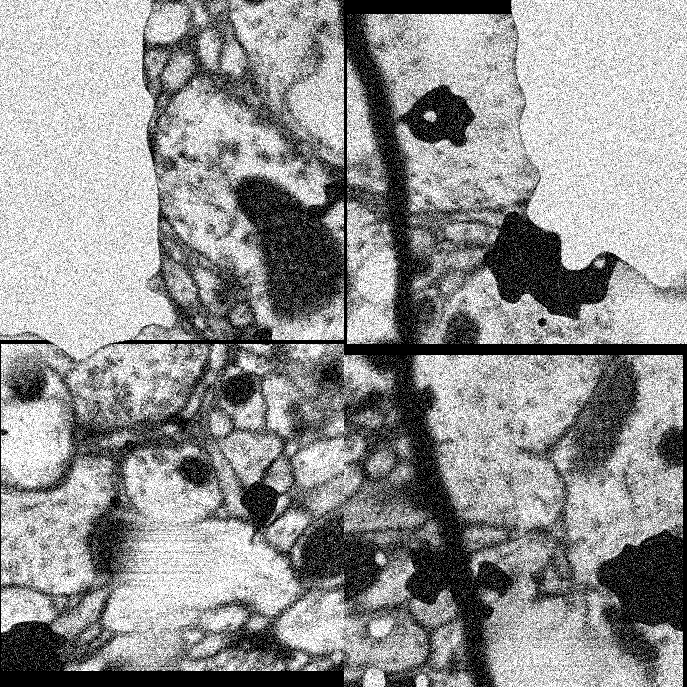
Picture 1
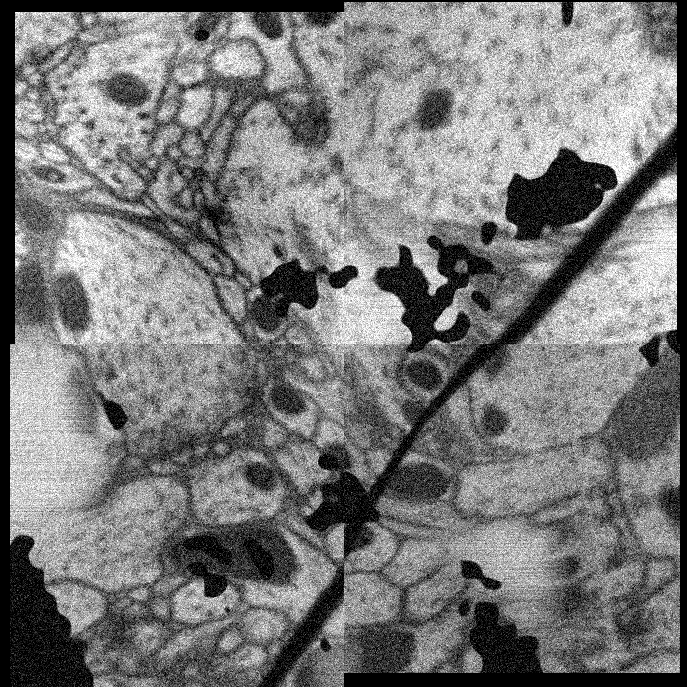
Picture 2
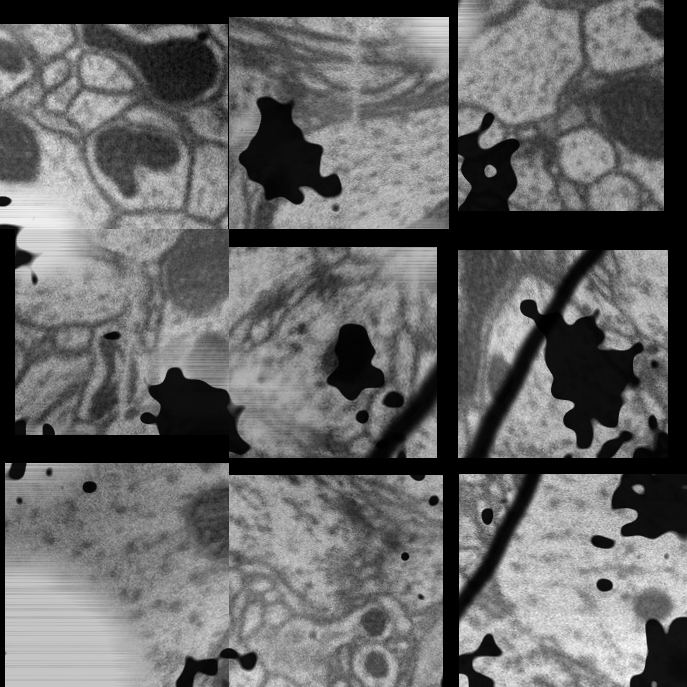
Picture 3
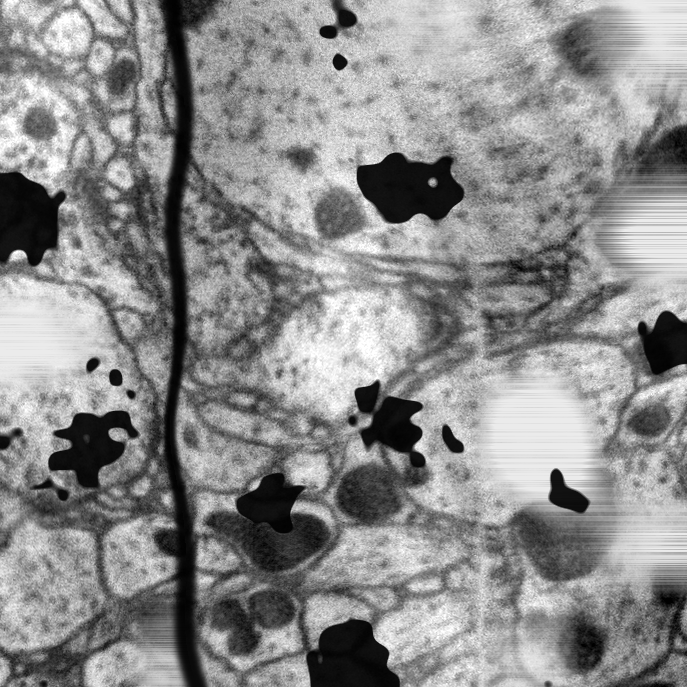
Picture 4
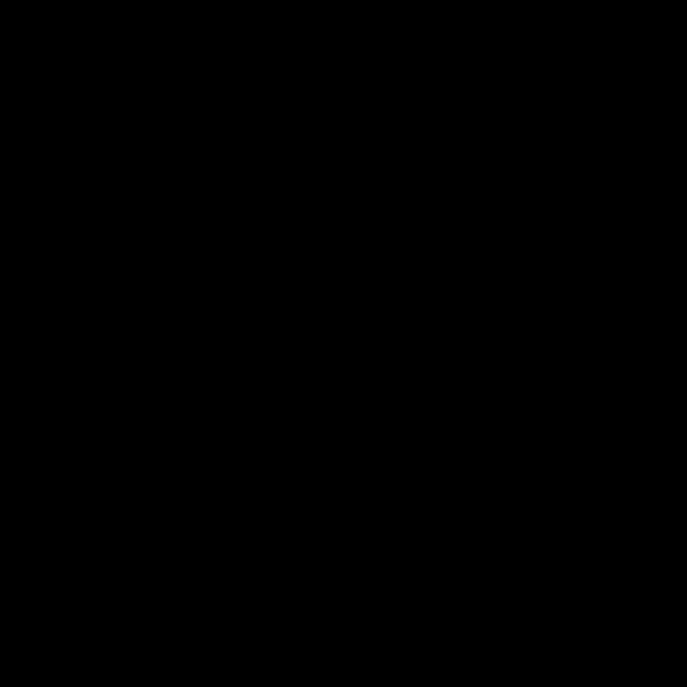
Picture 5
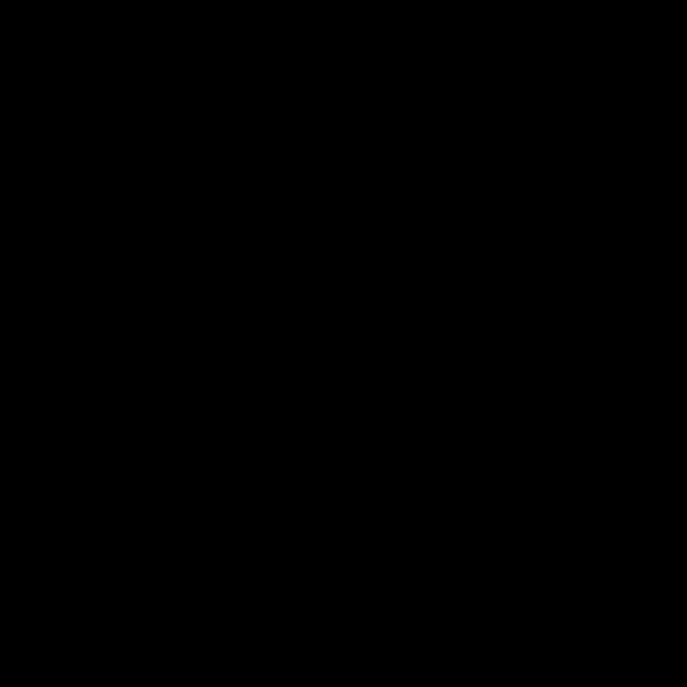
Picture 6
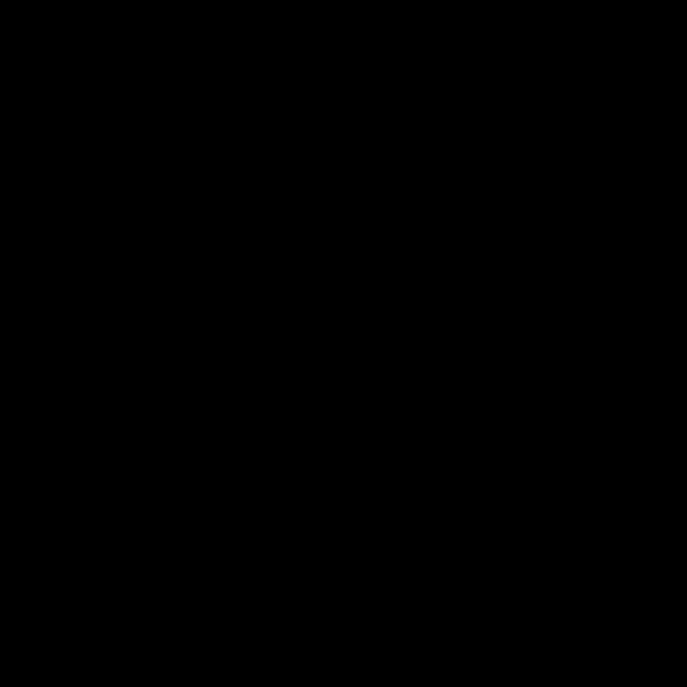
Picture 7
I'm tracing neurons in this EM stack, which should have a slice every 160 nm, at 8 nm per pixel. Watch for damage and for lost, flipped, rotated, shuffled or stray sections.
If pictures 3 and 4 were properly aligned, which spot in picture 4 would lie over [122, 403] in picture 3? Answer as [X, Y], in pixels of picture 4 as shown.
[482, 655]

